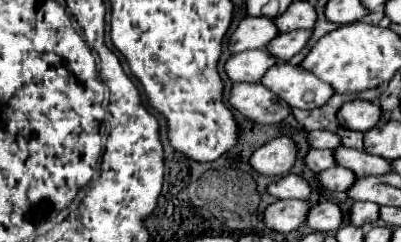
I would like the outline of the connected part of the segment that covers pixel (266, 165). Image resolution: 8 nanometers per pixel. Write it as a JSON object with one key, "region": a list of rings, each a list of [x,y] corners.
{"region":[[[279,135],[259,147],[249,163],[263,175],[287,175],[297,161],[297,145],[289,135]]]}

